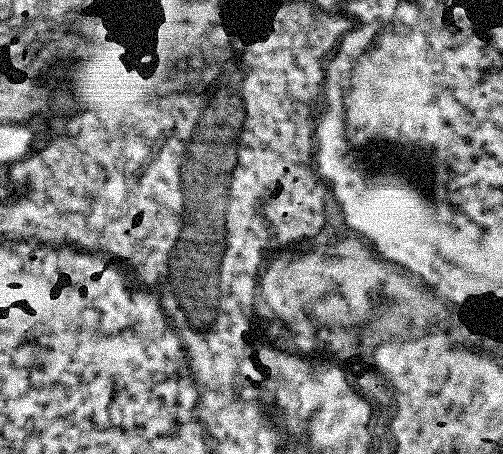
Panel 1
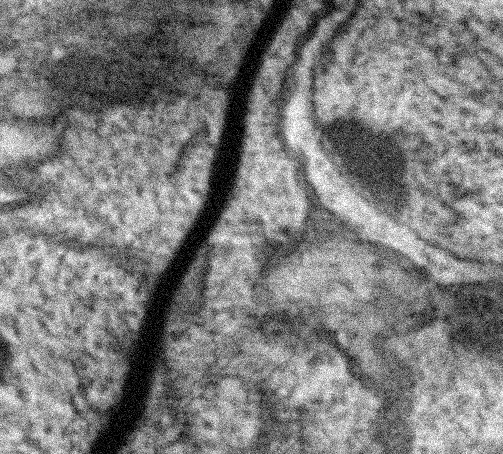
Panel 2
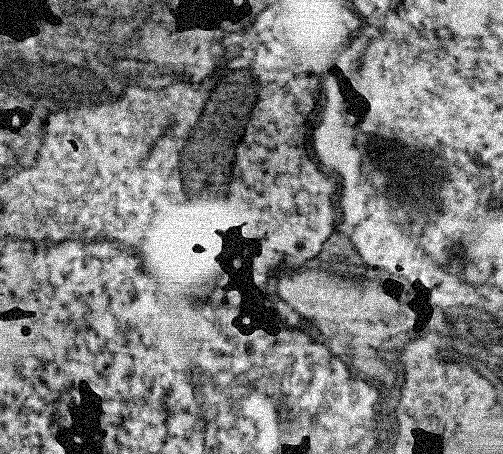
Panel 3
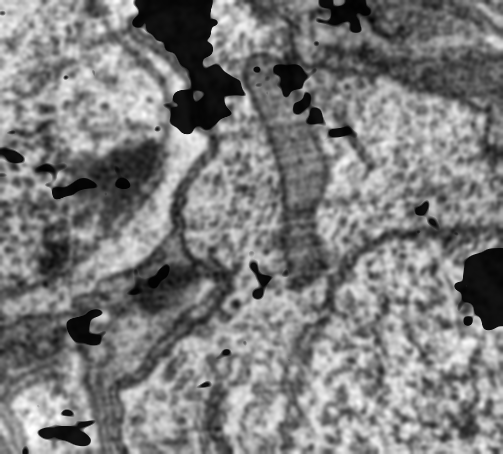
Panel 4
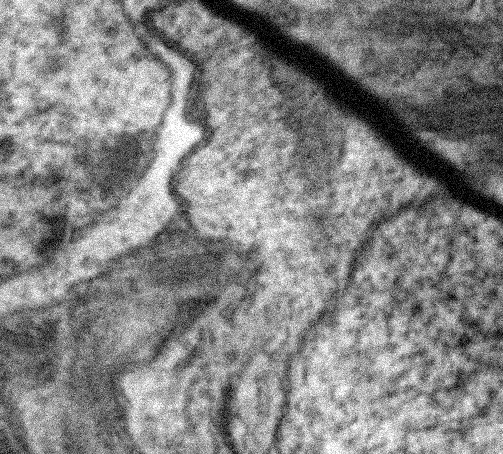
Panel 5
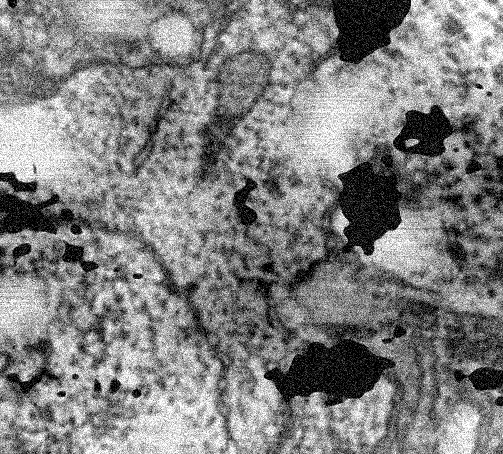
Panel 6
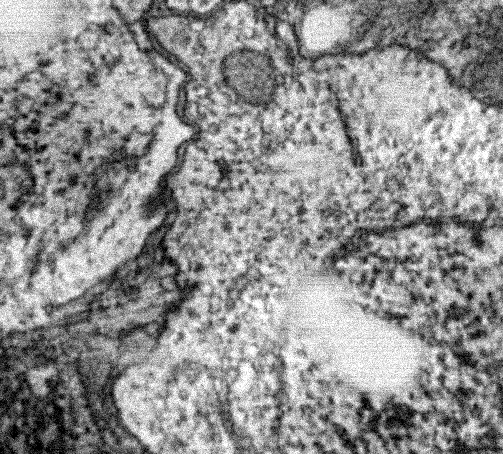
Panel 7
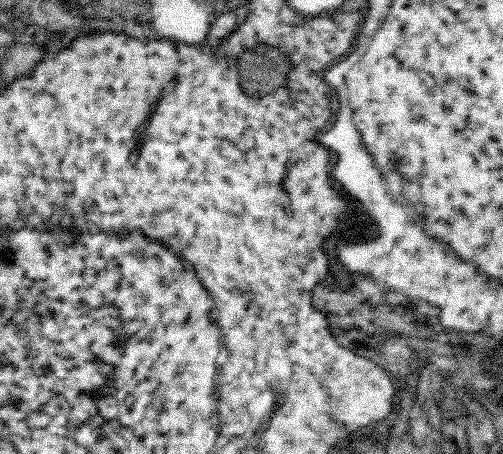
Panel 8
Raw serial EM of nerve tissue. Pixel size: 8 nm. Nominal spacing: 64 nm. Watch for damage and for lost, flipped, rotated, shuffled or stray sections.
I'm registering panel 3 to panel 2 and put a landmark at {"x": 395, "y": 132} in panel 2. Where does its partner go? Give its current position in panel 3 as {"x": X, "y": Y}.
{"x": 439, "y": 144}

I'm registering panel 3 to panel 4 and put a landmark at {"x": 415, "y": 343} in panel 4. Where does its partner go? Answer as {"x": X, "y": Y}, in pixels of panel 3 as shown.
{"x": 84, "y": 341}

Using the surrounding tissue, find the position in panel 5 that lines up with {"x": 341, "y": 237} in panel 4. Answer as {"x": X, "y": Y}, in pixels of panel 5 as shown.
{"x": 362, "y": 214}

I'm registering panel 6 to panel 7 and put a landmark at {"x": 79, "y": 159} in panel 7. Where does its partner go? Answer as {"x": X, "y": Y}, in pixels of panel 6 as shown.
{"x": 431, "y": 172}

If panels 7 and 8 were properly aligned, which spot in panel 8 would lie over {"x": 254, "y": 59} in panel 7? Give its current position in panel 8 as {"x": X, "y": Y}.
{"x": 254, "y": 54}

